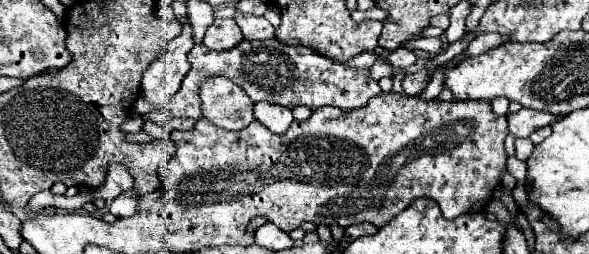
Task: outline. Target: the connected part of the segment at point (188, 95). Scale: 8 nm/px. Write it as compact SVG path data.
M251 41L237 45L229 51L211 51L205 45L195 45L189 53L191 71L183 79L181 89L169 99L169 111L176 118L200 119L203 117L199 87L209 77L229 77L235 85L239 85L249 97L257 101L269 101L285 107L305 105L311 111L331 105L345 111L359 109L367 105L367 101L381 93L379 83L371 77L369 69L353 69L339 61L331 61L311 53L301 45L283 45L281 41Z

